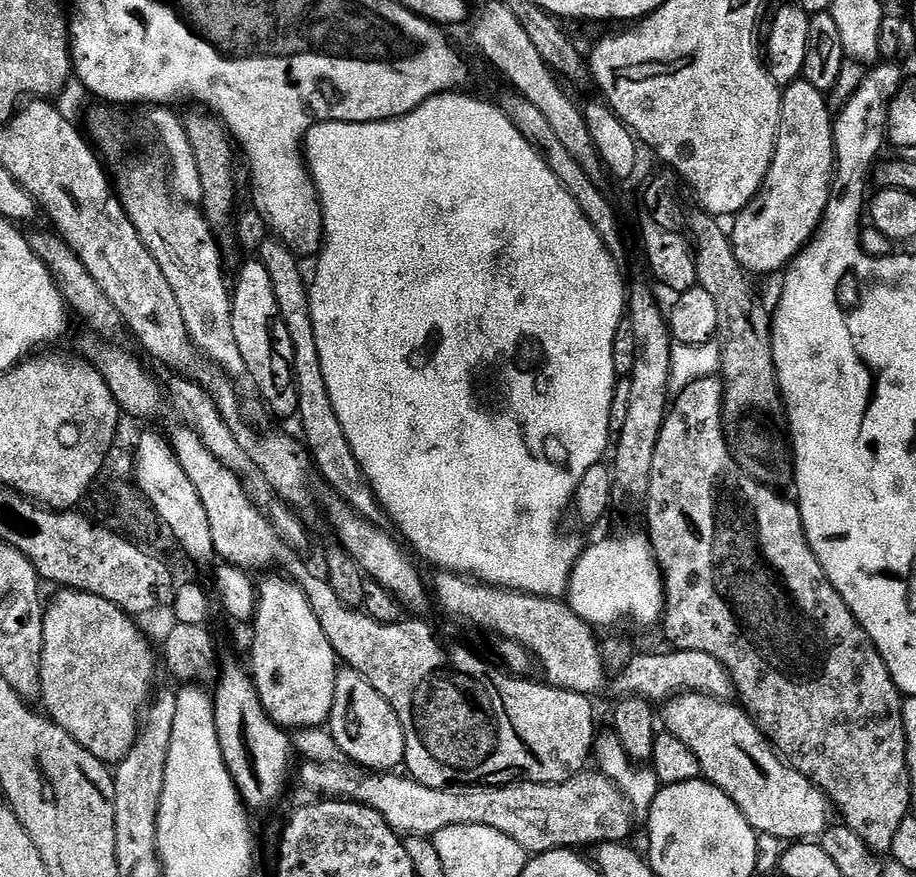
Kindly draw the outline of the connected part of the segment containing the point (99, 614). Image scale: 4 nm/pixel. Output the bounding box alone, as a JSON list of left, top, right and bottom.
[40,590,150,766]

